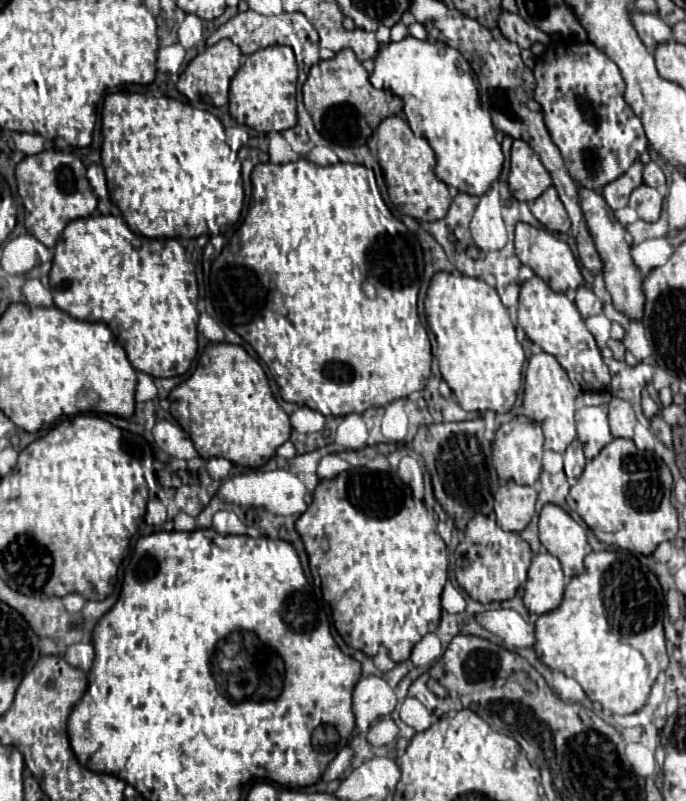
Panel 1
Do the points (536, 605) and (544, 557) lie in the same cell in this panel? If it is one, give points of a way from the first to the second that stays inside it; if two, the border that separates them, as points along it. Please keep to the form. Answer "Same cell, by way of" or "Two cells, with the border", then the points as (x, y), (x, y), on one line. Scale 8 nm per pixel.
Same cell, by way of (541, 582)

